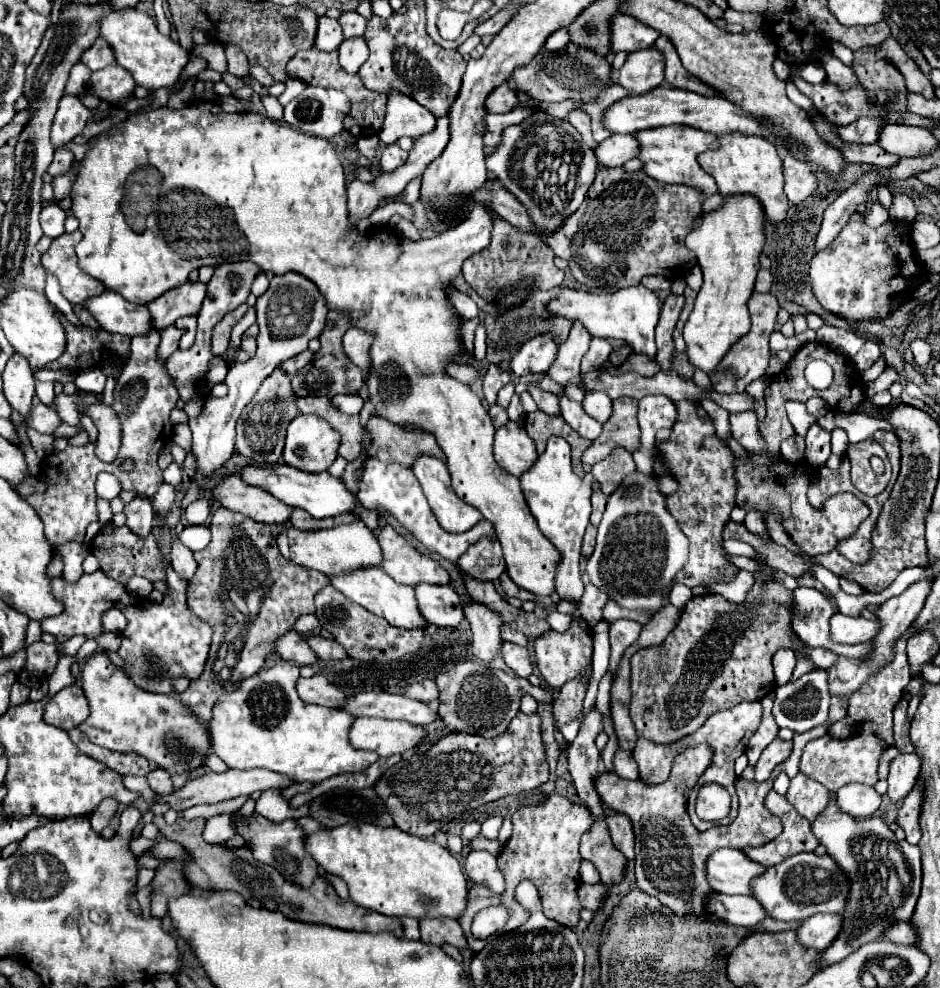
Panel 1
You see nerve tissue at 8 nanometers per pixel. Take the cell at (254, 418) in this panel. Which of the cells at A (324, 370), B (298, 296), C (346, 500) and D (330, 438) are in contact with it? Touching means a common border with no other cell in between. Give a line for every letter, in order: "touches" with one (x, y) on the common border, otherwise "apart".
A: touches (291, 387)
B: touches (245, 406)
C: touches (266, 465)
D: touches (285, 435)

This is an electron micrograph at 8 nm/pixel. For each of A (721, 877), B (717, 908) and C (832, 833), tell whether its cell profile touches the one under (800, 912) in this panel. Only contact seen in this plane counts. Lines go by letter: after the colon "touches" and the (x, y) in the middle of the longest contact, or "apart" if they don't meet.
A: touches (753, 881)
B: touches (761, 905)
C: touches (848, 877)

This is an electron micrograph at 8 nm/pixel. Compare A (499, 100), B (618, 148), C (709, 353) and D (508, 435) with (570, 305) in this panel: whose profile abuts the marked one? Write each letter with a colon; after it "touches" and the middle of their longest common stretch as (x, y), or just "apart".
A: apart
B: apart
C: apart
D: apart

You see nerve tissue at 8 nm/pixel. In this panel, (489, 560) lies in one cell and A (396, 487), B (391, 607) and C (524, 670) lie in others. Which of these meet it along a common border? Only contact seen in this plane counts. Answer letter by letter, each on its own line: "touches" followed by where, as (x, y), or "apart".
A: touches (471, 544)
B: apart
C: apart

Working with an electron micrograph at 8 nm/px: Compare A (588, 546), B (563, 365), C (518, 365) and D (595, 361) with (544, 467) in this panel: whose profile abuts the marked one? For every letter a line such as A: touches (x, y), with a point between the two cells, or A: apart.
A: touches (582, 540)
B: apart
C: apart
D: apart

